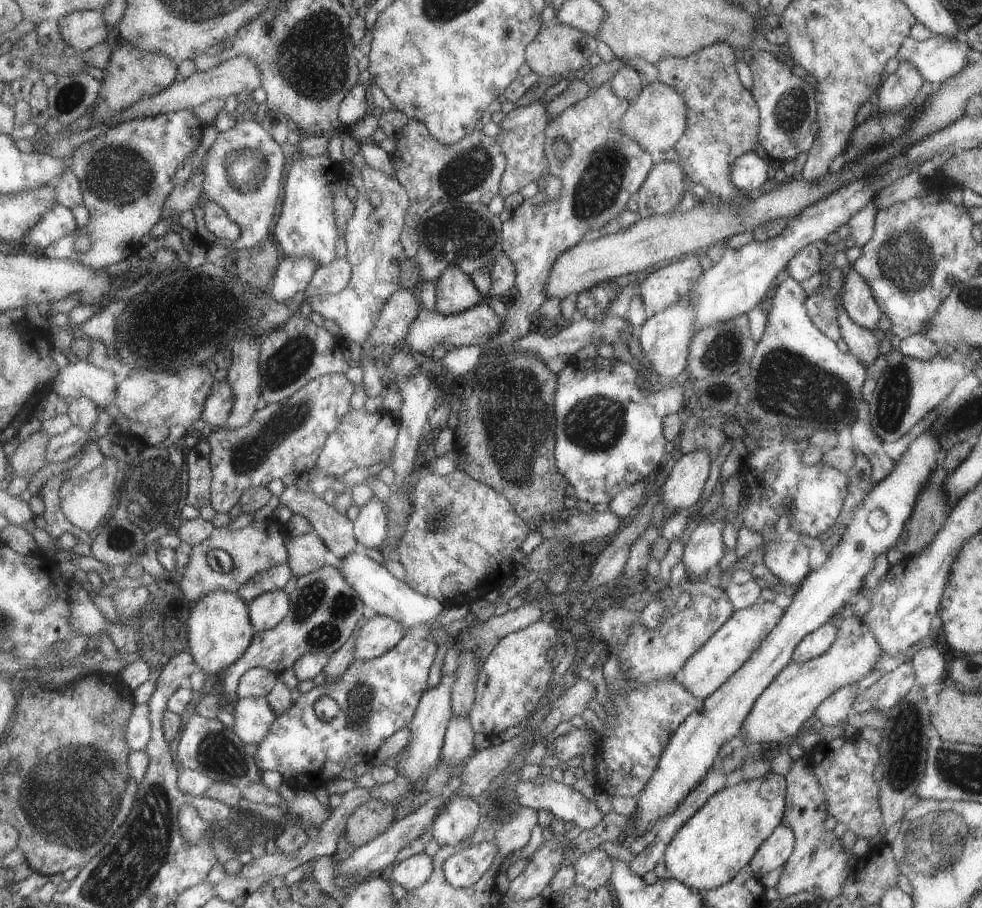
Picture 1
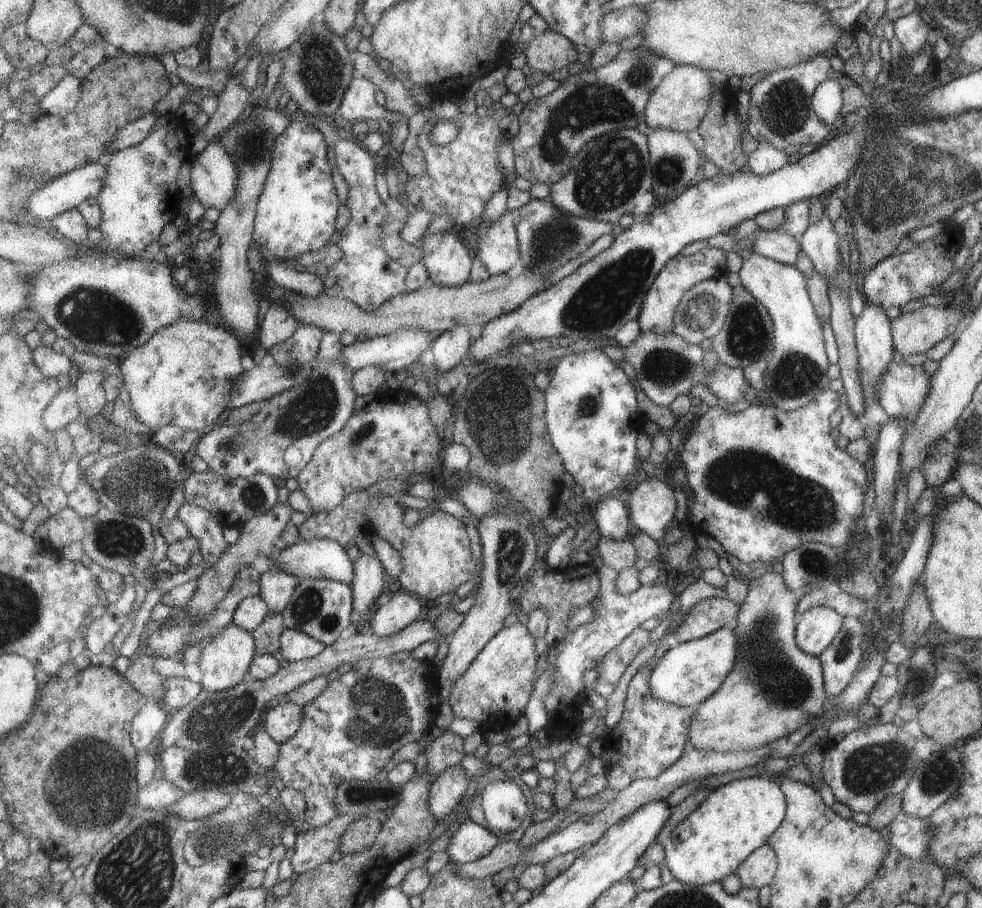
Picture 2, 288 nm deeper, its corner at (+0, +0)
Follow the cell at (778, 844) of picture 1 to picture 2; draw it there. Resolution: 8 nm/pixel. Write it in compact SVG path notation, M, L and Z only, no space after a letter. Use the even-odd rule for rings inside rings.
M759 846L759 850L755 850L755 854L751 854L751 858L747 858L747 862L743 862L735 872L741 886L769 886L771 878L777 874L777 856L771 846Z

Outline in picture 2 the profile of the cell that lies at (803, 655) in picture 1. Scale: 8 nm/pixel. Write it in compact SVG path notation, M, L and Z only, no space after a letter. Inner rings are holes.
M811 608L795 622L795 648L807 656L819 656L841 632L843 618L829 608Z

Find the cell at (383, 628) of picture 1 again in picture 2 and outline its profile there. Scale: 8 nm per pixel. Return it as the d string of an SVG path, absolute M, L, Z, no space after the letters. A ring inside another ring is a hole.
M401 590L385 606L381 606L381 610L377 610L377 614L369 626L369 632L377 638L395 636L395 634L407 630L411 624L425 618L427 612L429 610L415 596Z

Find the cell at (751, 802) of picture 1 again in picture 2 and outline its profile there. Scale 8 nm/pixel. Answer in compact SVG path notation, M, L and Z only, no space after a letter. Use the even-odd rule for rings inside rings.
M739 778L717 788L683 824L679 824L677 842L663 844L665 864L673 878L689 886L721 884L723 878L735 874L759 846L771 840L771 834L783 826L783 790L775 782L761 778Z

